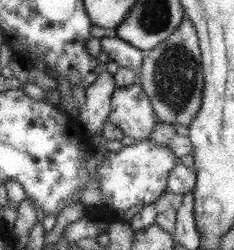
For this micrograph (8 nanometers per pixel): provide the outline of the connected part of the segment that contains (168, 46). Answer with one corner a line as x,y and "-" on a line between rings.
186,16
182,19
182,24
166,41
144,52
140,73
133,83
145,91
147,99
153,104
154,115
161,122
189,126
202,108
204,81
198,36
190,20

